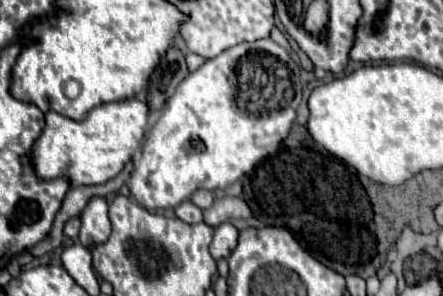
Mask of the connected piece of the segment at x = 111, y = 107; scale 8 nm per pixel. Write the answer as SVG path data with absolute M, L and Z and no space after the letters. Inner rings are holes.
M122 100L92 108L80 122L58 112L46 112L44 120L46 126L32 144L30 154L38 180L66 178L70 186L94 186L114 178L134 156L148 124L148 106L142 100Z

